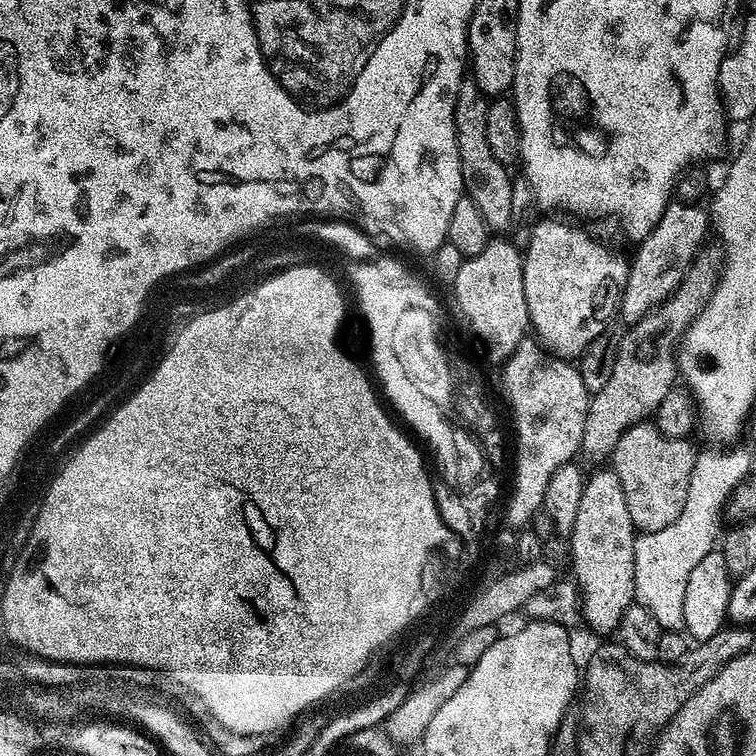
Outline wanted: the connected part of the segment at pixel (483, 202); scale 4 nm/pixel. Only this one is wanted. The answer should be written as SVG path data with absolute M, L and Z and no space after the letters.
M465 82L460 85L458 98L454 102L454 126L456 127L456 145L458 158L462 162L462 178L464 190L482 210L482 218L493 233L500 234L512 220L512 176L509 169L490 150L486 143L486 110L489 97L478 90L475 82Z

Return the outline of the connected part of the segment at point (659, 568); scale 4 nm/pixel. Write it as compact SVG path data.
M708 446L699 453L694 464L694 474L690 474L690 490L686 494L686 506L682 506L682 514L665 526L663 530L653 532L640 532L636 537L634 546L634 590L636 591L635 603L646 606L654 618L658 618L661 629L669 632L679 632L684 628L685 617L685 593L689 575L694 566L702 561L706 554L710 554L718 544L721 535L720 516L725 515L728 498L734 494L734 490L753 471L752 456L744 448L732 448L736 446Z

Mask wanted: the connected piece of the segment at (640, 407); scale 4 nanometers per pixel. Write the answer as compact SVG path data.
M697 258L688 267L678 287L654 310L650 310L635 324L627 325L618 336L614 370L606 386L598 390L588 401L586 430L582 430L580 452L596 462L611 457L618 438L630 430L630 426L647 421L656 407L678 384L678 349L684 332L692 325L692 319L708 304L716 288L718 268L708 260Z

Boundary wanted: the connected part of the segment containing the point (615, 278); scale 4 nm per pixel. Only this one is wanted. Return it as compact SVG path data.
M552 218L556 220L540 220L536 225L530 228L532 237L527 248L523 249L522 255L524 258L524 293L526 294L526 306L528 307L528 322L531 331L535 333L541 344L552 353L553 356L561 358L579 358L584 355L588 349L588 344L594 342L594 338L598 338L609 327L608 324L617 315L620 306L620 296L624 293L626 286L626 278L628 277L629 261L623 260L620 256L615 256L606 245L600 240L595 240L590 233L584 228L579 228L579 223L569 222L564 218Z

